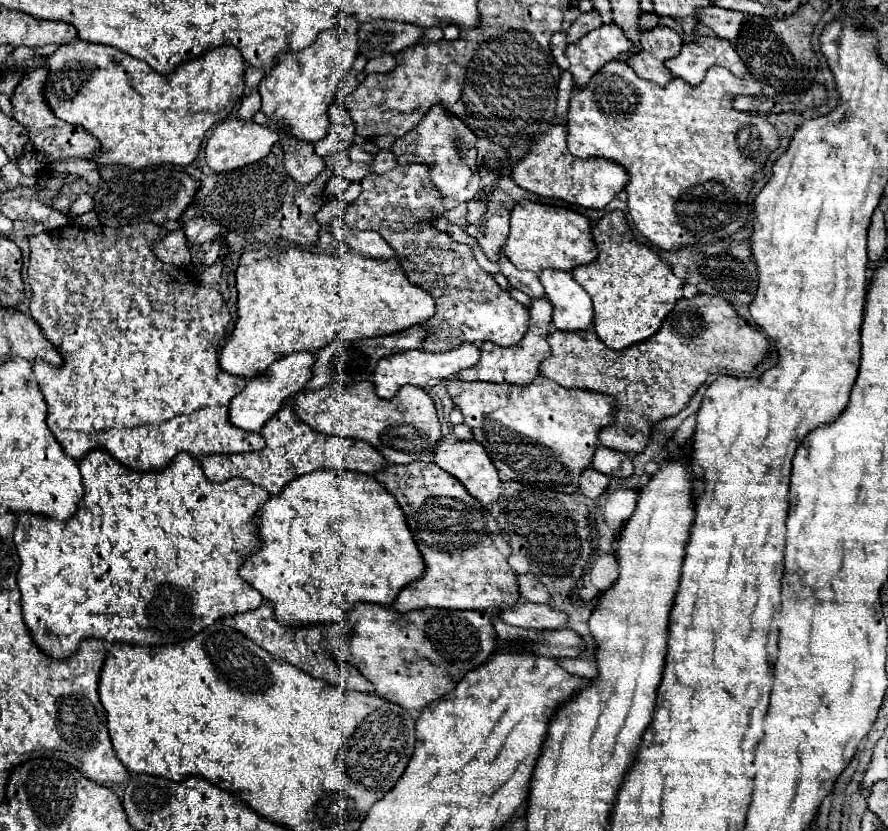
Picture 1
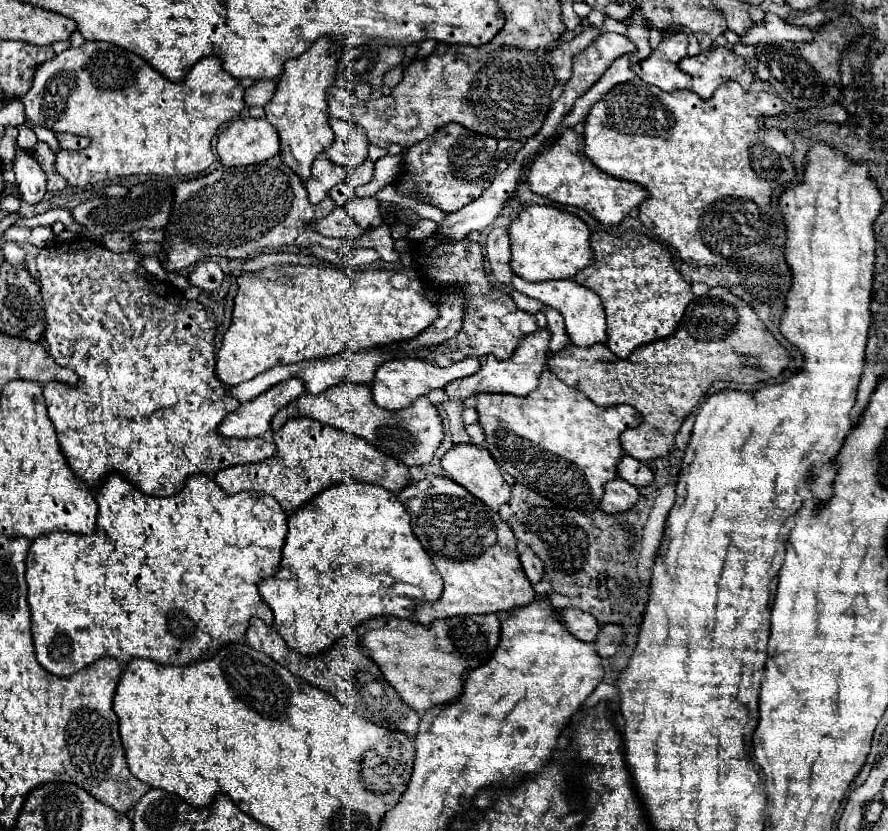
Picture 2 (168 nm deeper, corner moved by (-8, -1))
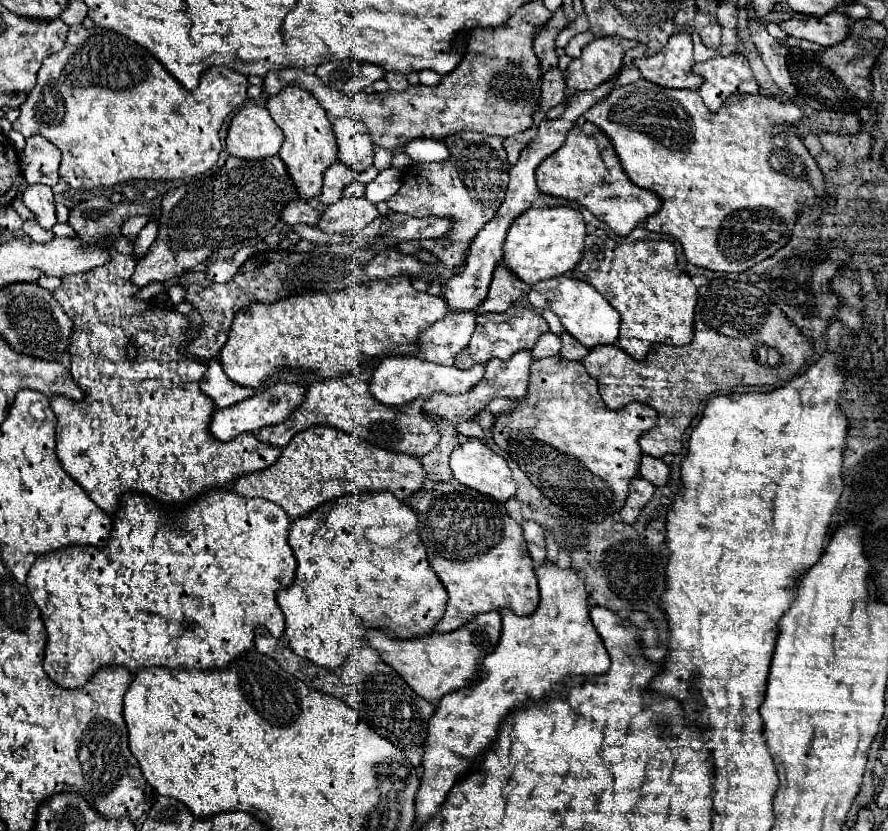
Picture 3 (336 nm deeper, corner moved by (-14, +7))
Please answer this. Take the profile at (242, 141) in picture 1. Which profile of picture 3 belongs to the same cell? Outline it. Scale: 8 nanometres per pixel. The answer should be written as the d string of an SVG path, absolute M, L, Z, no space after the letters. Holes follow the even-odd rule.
M244 105L230 121L226 149L232 157L264 159L276 155L282 141L282 129L278 129L266 107Z

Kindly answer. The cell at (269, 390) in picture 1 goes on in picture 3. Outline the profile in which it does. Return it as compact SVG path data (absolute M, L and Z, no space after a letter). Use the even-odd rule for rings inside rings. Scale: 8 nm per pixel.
M276 383L276 385L256 393L254 397L240 401L238 405L230 405L226 409L216 409L212 423L210 423L210 431L214 433L216 439L230 441L244 431L258 431L266 425L282 423L290 417L290 411L294 411L302 403L302 399L304 399L304 387L300 383Z

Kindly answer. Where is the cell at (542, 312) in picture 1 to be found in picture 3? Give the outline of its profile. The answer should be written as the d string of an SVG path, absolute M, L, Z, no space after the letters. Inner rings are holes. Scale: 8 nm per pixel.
M518 351L518 355L510 357L508 361L490 359L490 363L486 365L486 375L484 375L484 379L478 385L474 385L470 391L466 391L462 395L442 395L442 391L440 391L438 395L432 395L424 403L424 411L428 415L432 415L432 417L444 417L448 421L462 421L462 419L470 419L470 417L478 415L496 397L522 399L526 395L526 391L528 391L532 361L534 359L532 359L530 351Z

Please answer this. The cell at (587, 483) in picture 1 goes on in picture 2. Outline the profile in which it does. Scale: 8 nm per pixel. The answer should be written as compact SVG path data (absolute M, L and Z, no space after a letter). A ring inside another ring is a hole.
M618 477L618 479L612 479L612 481L606 483L606 493L604 493L604 499L602 499L602 509L606 513L610 513L610 515L626 513L626 511L630 511L636 505L638 497L640 497L638 489Z

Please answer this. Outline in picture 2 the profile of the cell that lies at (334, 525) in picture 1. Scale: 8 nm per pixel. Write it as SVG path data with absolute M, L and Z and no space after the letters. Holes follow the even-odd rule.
M348 481L322 491L302 509L288 515L288 535L282 549L280 571L264 579L258 589L274 613L280 637L292 651L310 657L330 649L336 639L366 619L382 615L410 619L420 601L430 603L440 599L442 579L432 563L428 563L428 555L424 555L410 527L410 517L396 495L378 485Z

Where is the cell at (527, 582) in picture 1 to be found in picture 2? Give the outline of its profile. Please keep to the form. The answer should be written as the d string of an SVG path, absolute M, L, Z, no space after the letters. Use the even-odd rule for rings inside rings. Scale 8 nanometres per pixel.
M528 547L520 553L520 561L522 561L524 573L526 573L526 577L530 579L532 585L538 583L544 577L544 565L542 565L542 561Z

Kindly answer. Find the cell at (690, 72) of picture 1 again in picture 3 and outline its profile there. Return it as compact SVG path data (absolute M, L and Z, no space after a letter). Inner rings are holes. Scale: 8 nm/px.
M730 53L728 57L718 55L696 63L692 71L704 77L698 93L710 111L718 111L724 99L732 93L758 93L758 83L748 59L742 53Z

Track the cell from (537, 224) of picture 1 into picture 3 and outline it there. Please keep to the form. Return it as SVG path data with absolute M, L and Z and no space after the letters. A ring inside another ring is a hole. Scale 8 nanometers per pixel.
M566 205L526 209L510 225L504 241L504 263L514 271L522 281L534 285L538 281L566 275L582 261L586 237L586 223L578 209Z

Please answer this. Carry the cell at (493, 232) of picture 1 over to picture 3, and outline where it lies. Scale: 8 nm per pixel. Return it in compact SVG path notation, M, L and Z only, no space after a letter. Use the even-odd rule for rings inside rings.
M504 263L494 269L490 291L486 301L480 305L480 311L506 311L520 295L528 293L530 287L522 283L514 273L508 271Z

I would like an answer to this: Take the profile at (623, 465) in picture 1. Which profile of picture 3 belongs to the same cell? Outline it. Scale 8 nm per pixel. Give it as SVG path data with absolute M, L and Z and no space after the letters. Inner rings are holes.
M642 455L638 475L640 475L642 479L654 483L656 487L662 487L662 485L666 485L668 479L670 479L670 467L668 467L662 459Z

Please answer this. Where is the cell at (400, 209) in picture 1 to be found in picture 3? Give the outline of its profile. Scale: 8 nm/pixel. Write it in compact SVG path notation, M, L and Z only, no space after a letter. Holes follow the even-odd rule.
M514 305L502 313L480 313L480 315L476 315L476 329L472 333L468 347L464 347L456 355L456 367L466 369L476 363L488 363L492 357L506 361L520 349L532 349L534 341L546 331L548 331L546 319L540 313L536 313L524 305Z

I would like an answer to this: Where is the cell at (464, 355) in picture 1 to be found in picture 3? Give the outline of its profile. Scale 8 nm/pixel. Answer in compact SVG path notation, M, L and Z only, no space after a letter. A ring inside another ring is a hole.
M390 355L384 357L382 363L376 365L370 381L370 393L384 405L406 405L416 397L430 397L436 391L446 393L462 393L472 389L484 375L484 365L474 365L466 371L458 367L434 365L430 361L422 361L416 355Z

